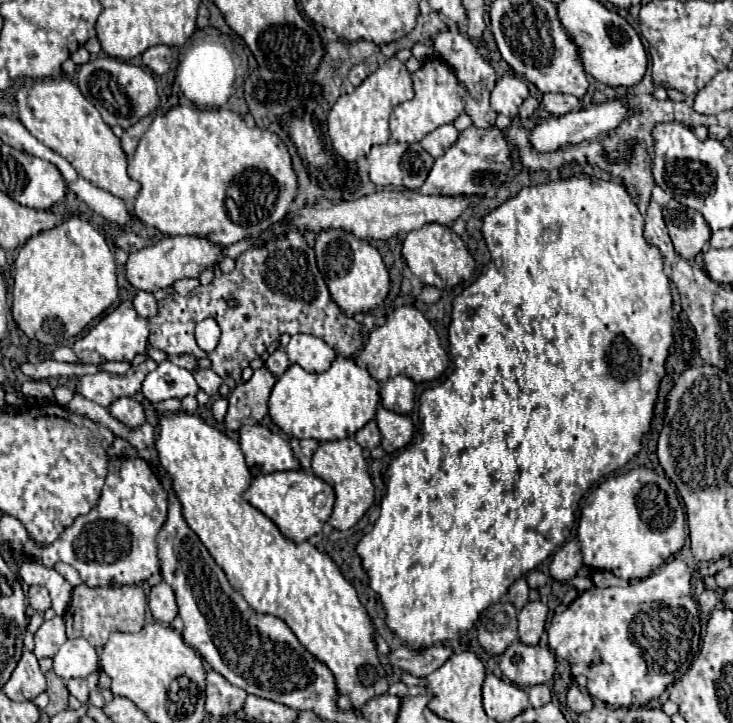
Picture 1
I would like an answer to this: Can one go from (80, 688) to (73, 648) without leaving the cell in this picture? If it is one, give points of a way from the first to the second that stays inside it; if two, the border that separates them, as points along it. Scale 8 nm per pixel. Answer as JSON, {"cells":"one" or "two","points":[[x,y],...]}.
{"cells":"two","points":[[66,681],[68,679],[73,678],[87,677],[88,675],[90,675],[90,673],[96,672],[100,669]]}

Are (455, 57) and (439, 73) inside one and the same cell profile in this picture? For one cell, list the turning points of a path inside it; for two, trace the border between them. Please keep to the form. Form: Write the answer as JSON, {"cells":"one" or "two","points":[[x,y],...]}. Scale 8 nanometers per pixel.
{"cells":"two","points":[[434,57],[445,61],[445,64],[452,69],[458,81],[460,81],[464,90],[464,111]]}

